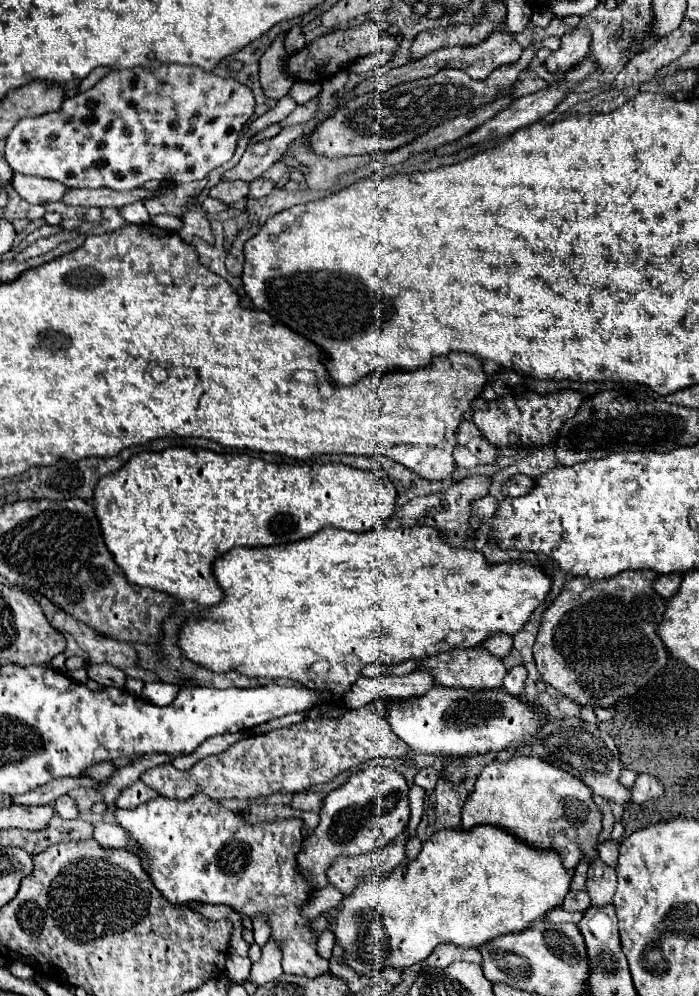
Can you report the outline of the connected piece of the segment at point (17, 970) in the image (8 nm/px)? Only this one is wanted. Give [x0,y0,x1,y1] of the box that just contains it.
[6,960,34,980]

